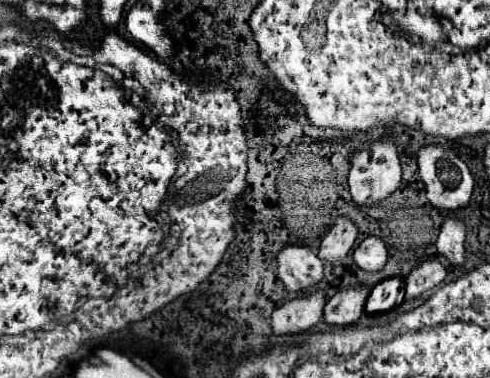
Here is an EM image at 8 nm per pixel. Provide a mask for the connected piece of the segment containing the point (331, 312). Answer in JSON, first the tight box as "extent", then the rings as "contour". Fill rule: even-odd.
{"extent":[323,287,369,325],"contour":[[[351,287],[339,291],[335,297],[331,297],[323,309],[323,319],[327,325],[355,325],[365,307],[365,299],[369,295],[369,289],[365,287]]]}

